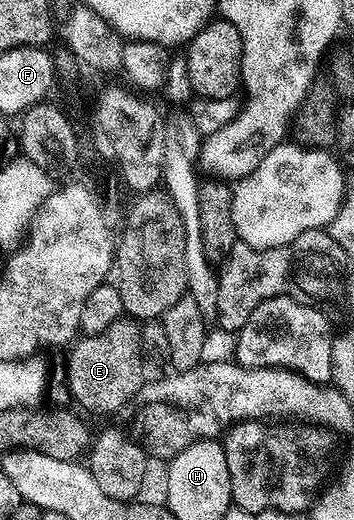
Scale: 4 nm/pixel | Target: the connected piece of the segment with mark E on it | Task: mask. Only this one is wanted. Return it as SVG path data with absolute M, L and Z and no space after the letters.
M128 316L119 317L100 334L80 337L70 347L71 360L67 372L71 392L76 400L95 414L111 414L114 410L129 405L131 401L134 403L145 386L143 348L145 349L143 326Z

